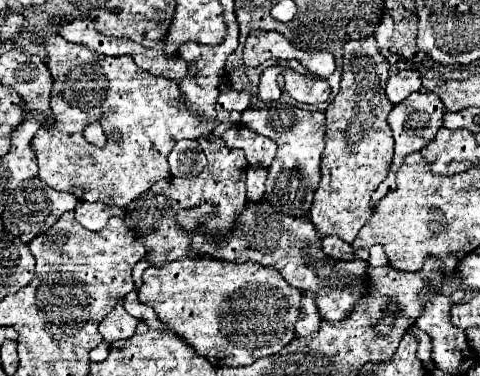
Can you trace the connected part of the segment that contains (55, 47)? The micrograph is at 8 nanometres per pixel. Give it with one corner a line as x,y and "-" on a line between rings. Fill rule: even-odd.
37,38
37,42
43,42
47,46
47,66
53,76
51,110
55,116
55,124
49,130
37,130
31,148
39,160
39,178
55,190
71,192
83,202
125,206
147,192
157,180
169,176
167,156
177,140
197,140
205,134
211,134
215,128
215,122
207,124
187,110
177,82
141,70
129,56
109,58
105,54
89,50
87,46
69,44
63,38
-
93,122
101,124
107,136
105,146
89,146
89,142
85,142
83,132

